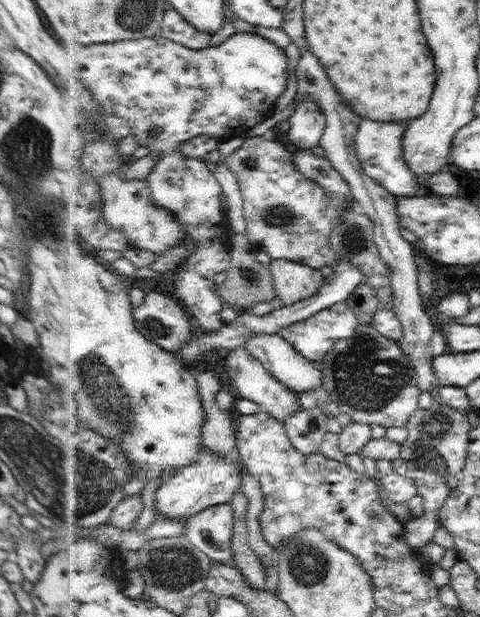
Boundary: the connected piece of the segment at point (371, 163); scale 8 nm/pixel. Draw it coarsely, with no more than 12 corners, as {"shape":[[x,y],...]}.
{"shape":[[362,119],[365,171],[391,193],[428,193],[405,156],[411,121]]}

